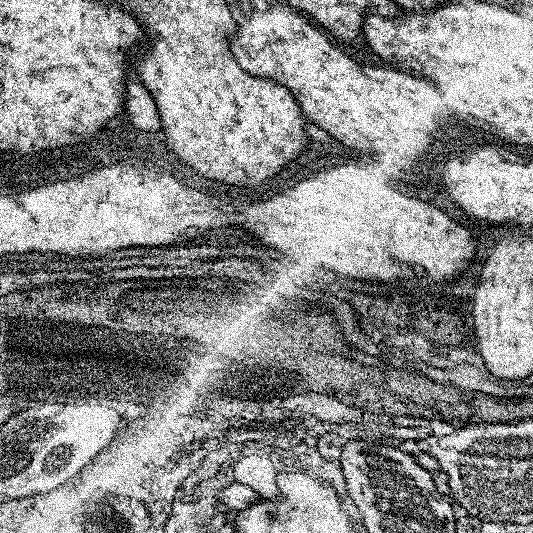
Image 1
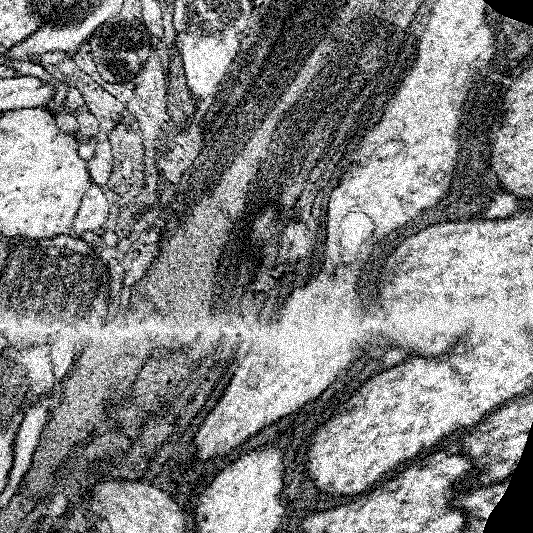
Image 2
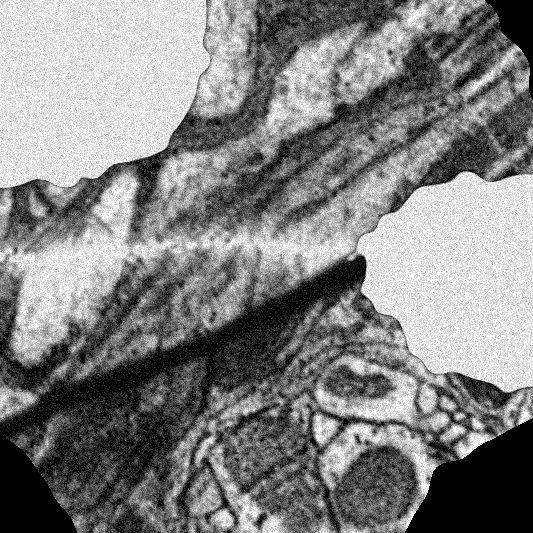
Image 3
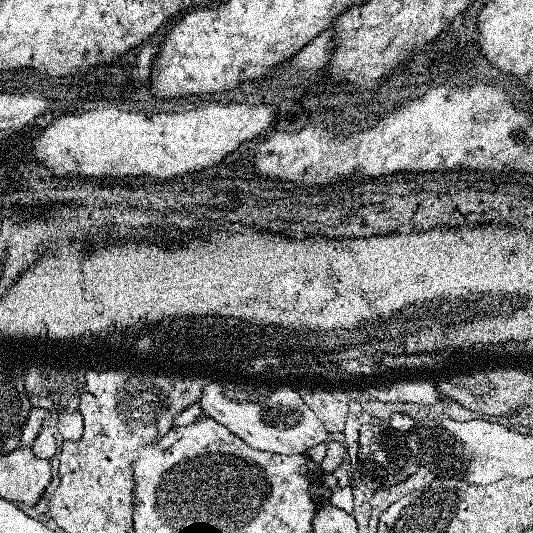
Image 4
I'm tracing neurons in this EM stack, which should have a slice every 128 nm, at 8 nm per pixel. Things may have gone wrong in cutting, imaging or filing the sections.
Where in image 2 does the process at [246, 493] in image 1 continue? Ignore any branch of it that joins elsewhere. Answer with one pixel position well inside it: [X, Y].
[88, 129]

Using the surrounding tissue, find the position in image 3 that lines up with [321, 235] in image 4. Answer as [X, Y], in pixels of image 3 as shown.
[275, 195]

